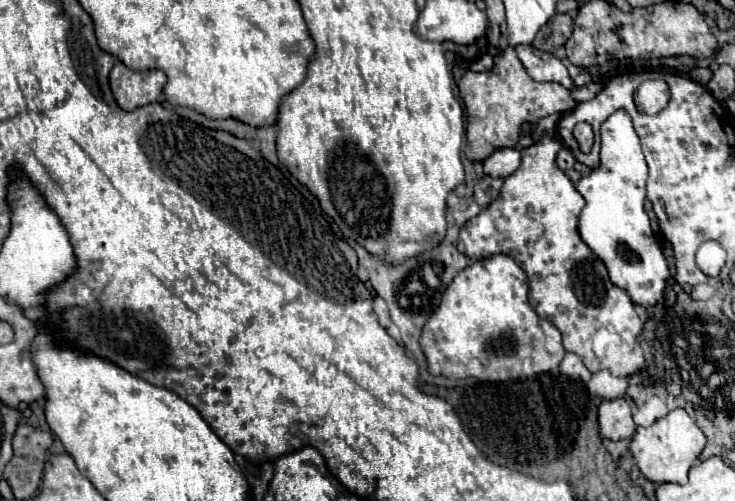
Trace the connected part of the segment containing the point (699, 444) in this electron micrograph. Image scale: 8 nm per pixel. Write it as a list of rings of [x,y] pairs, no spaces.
[[[671,410],[665,418],[653,422],[647,428],[637,428],[635,436],[631,438],[631,454],[635,458],[637,468],[643,472],[647,480],[653,484],[685,484],[687,472],[693,466],[693,462],[701,456],[701,450],[705,448],[705,434],[699,430],[695,420],[685,410]]]

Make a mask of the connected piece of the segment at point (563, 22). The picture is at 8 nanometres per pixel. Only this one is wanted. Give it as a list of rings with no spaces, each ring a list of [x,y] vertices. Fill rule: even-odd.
[[[555,14],[537,34],[537,38],[533,40],[531,46],[543,50],[543,52],[551,52],[559,46],[563,46],[567,42],[567,38],[573,32],[573,18],[569,14]]]

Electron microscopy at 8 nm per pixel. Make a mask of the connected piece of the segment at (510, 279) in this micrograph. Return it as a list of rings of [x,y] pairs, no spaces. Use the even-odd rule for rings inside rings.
[[[505,254],[477,260],[461,270],[443,292],[443,300],[421,330],[421,350],[427,360],[427,370],[433,376],[445,378],[479,378],[483,382],[505,382],[529,378],[549,372],[559,366],[565,356],[561,332],[545,318],[539,318],[529,304],[529,280],[517,262]]]

